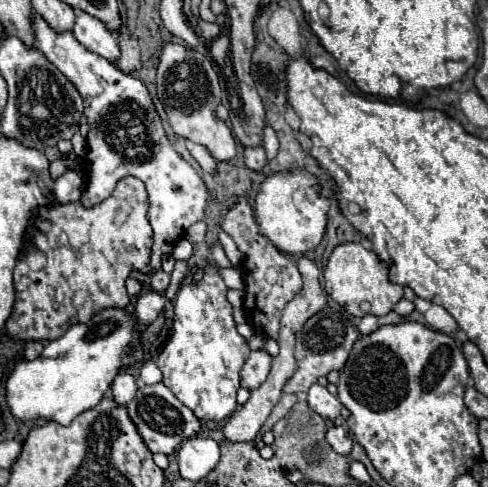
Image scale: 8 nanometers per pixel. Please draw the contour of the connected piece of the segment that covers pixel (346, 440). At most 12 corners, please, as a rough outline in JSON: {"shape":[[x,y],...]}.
{"shape":[[332,425],[326,431],[330,447],[346,455],[352,449],[352,437],[346,427]]}

